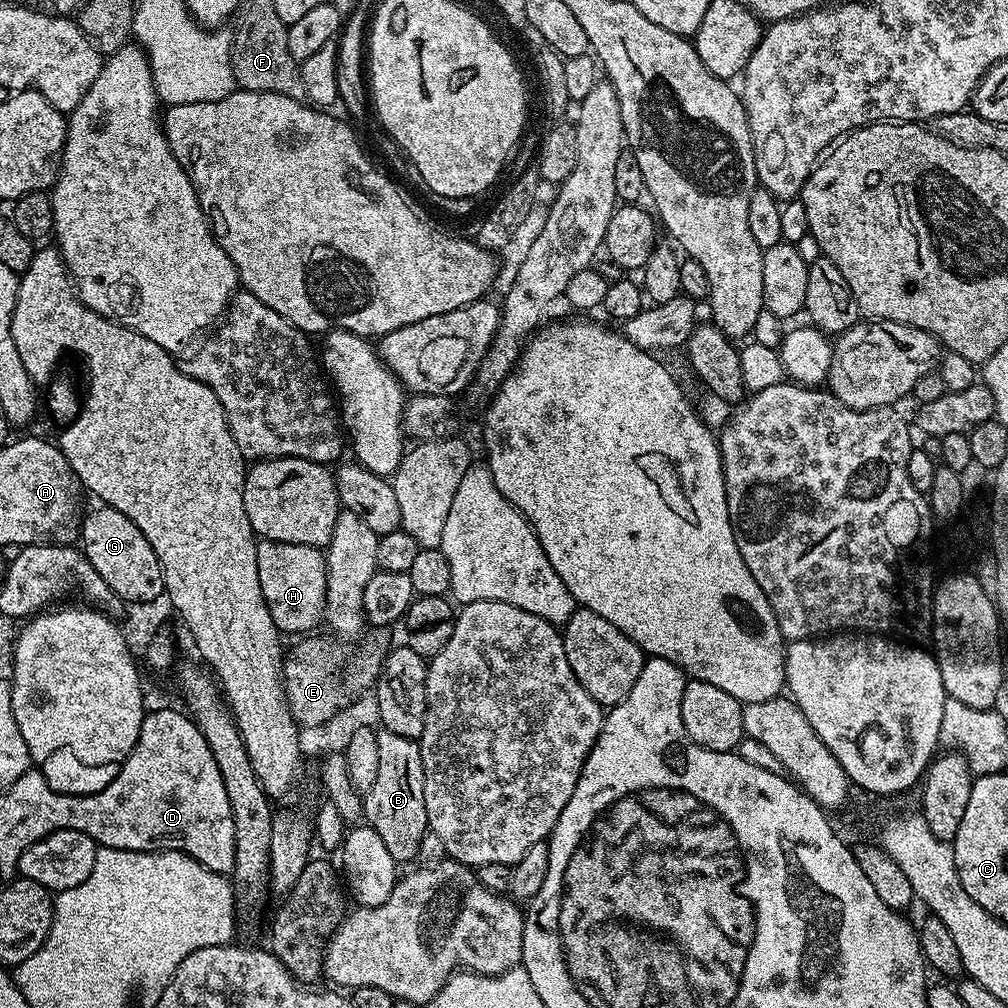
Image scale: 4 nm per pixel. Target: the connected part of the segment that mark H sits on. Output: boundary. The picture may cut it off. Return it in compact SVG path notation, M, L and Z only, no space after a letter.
M261 539L256 546L258 554L258 582L262 586L262 598L266 598L266 606L270 610L270 618L274 618L274 626L279 628L281 633L288 632L304 632L300 634L308 634L312 627L317 623L321 623L324 617L324 603L326 602L326 562L324 561L324 552L319 548L311 548L310 546L302 546L301 544L291 544L290 542L278 542L277 540Z

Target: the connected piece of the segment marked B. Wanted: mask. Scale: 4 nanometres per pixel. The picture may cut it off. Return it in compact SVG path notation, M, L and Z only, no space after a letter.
M377 731L378 746L378 778L363 793L363 819L366 824L378 832L383 845L390 850L391 857L397 862L403 860L416 860L420 852L420 843L424 836L429 835L428 819L426 818L426 798L424 797L424 767L422 766L422 754L420 745L410 738L402 738L402 734Z

